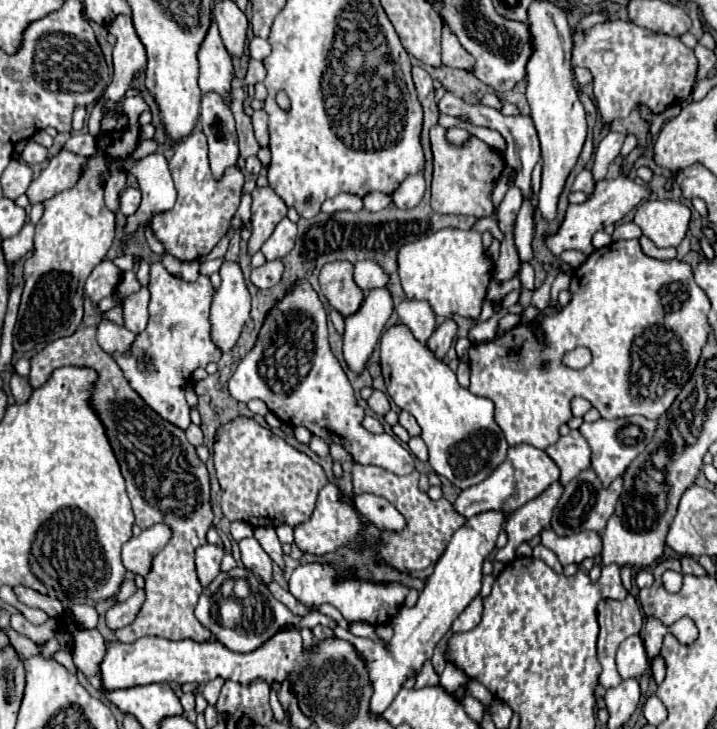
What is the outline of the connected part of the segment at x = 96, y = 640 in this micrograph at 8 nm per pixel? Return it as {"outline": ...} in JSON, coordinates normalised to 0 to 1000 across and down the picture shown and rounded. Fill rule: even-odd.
{"outline":[[[86,850],[86,859],[95,867],[100,867],[100,872],[103,872],[100,903],[103,903],[106,916],[126,933],[126,938],[134,947],[145,949],[139,944],[139,930],[137,930],[137,911],[142,908],[145,894],[148,894],[142,870],[134,861],[131,864],[120,864],[120,861],[112,861],[106,856],[95,856],[92,850]]]}

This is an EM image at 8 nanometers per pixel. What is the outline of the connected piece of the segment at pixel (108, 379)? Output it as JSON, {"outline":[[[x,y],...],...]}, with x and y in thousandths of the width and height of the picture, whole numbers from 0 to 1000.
{"outline":[[[112,447],[106,458],[84,464],[42,491],[42,529],[56,532],[61,521],[84,502],[128,505],[137,513],[128,529],[126,554],[139,579],[148,587],[148,598],[165,628],[170,653],[176,658],[176,675],[187,697],[190,719],[206,724],[218,716],[237,719],[243,735],[215,765],[212,782],[204,790],[204,826],[198,829],[190,850],[162,864],[167,881],[187,881],[198,872],[229,872],[241,879],[268,877],[289,879],[293,867],[273,850],[271,831],[282,812],[273,793],[271,757],[287,746],[287,730],[296,722],[296,691],[293,691],[293,661],[285,634],[273,626],[273,615],[259,604],[257,590],[223,573],[176,524],[170,508],[153,486],[148,486],[134,469],[134,453]]]}

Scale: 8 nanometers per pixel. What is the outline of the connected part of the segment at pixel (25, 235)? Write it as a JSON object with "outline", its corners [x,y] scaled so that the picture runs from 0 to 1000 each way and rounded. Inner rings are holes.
{"outline":[[[39,302],[33,307],[33,313],[28,316],[28,321],[6,329],[6,335],[3,335],[3,343],[6,343],[6,351],[8,351],[11,362],[20,362],[31,351],[36,351],[47,337],[45,329],[47,329],[47,307]]]}

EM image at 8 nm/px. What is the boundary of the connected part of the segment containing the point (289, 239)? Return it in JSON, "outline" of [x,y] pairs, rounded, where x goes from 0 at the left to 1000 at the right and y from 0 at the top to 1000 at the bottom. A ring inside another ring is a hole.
{"outline":[[[393,299],[379,324],[365,337],[371,357],[391,357],[393,351],[399,351],[410,340],[410,329],[413,329],[413,307],[404,305],[402,299]]]}

